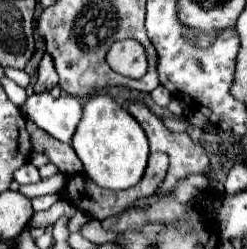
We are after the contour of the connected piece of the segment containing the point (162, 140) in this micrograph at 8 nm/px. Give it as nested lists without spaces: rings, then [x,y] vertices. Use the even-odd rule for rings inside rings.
[[[128,102],[126,110],[140,122],[140,126],[144,128],[148,140],[150,140],[150,152],[164,152],[170,156],[170,168],[168,168],[168,174],[166,174],[166,182],[160,184],[158,192],[168,192],[180,178],[188,176],[188,174],[206,174],[208,176],[208,154],[202,150],[200,144],[196,144],[186,132],[180,132],[180,134],[174,134],[170,132],[164,122],[144,104],[144,102]]]

